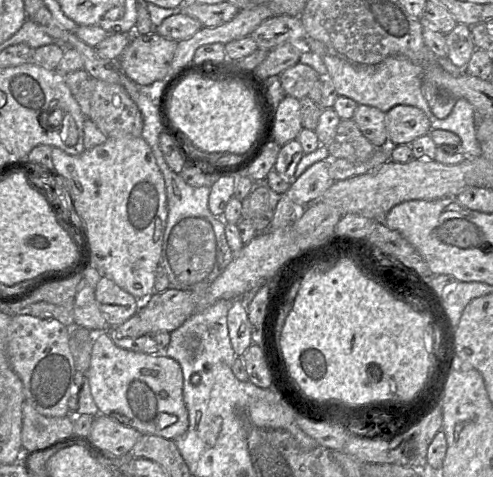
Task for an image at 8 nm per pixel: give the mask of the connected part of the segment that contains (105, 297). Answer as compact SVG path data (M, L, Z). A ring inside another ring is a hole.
M104 276L99 280L95 298L109 327L118 327L138 312L141 302L130 293L119 287L111 278Z

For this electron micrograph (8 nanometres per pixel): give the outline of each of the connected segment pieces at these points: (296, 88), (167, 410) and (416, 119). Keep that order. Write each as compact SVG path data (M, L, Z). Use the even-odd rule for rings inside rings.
M300 62L284 70L279 77L285 95L298 100L307 96L313 85L322 79L312 67Z
M101 332L94 336L90 366L84 375L89 381L91 394L100 414L114 418L141 434L160 436L165 439L173 440L187 431L189 420L183 400L183 373L176 360L168 356L122 349L115 345L109 332Z
M396 105L385 113L390 146L408 144L429 134L431 125L426 114L415 106Z

